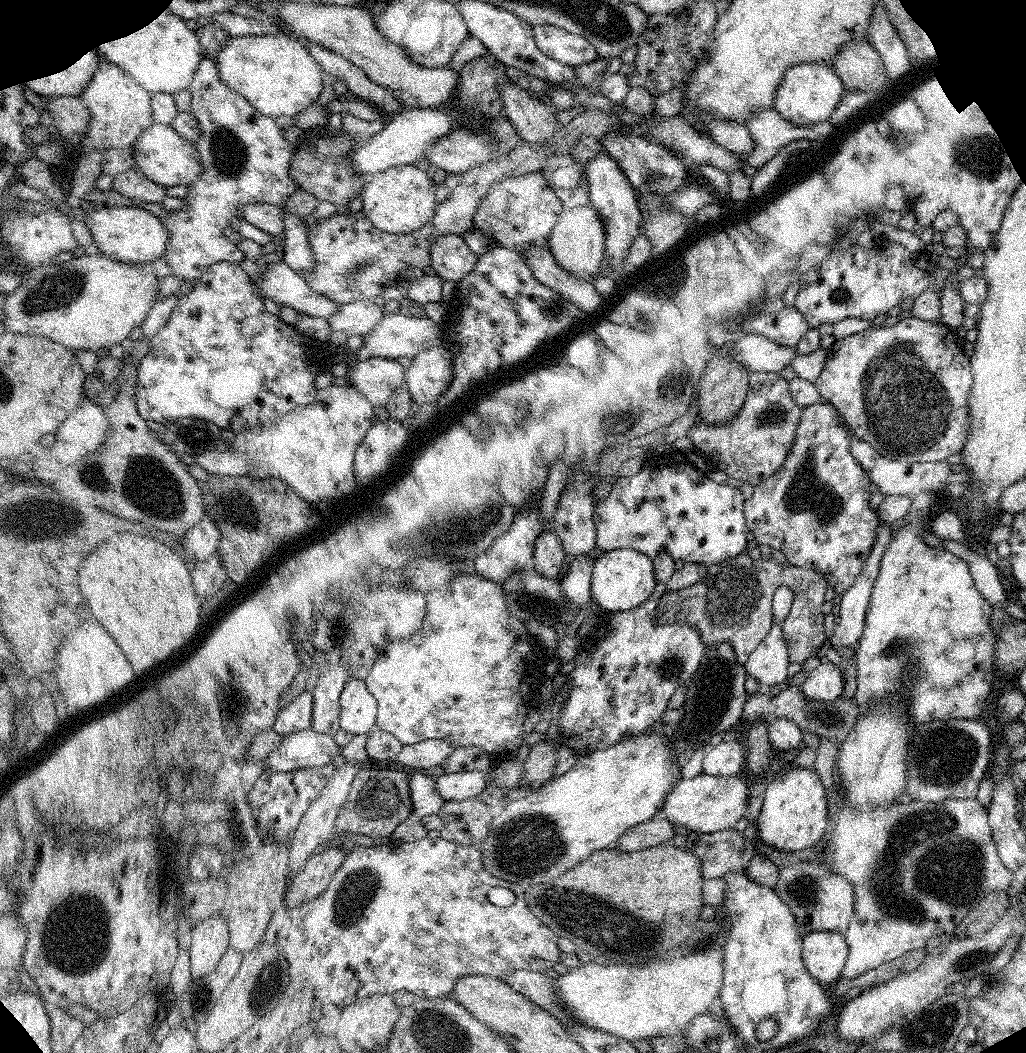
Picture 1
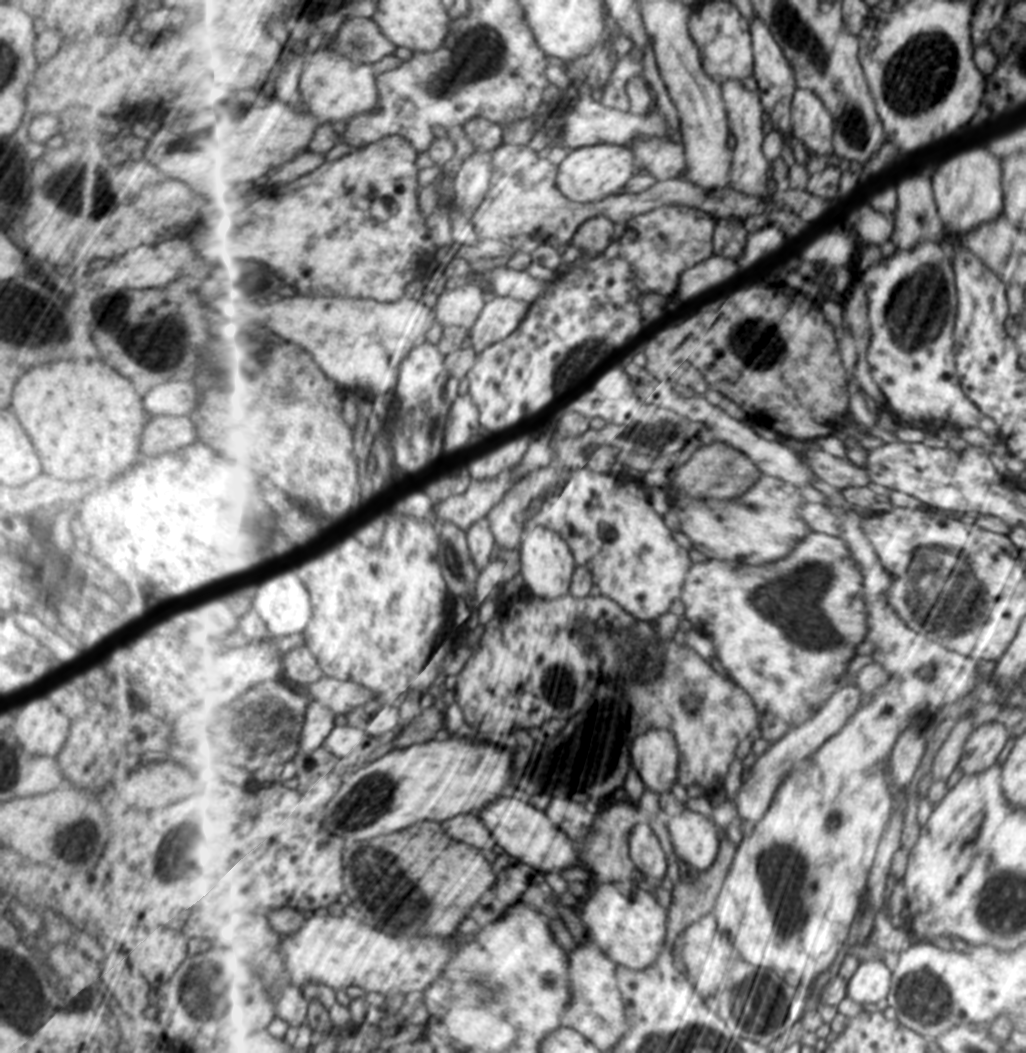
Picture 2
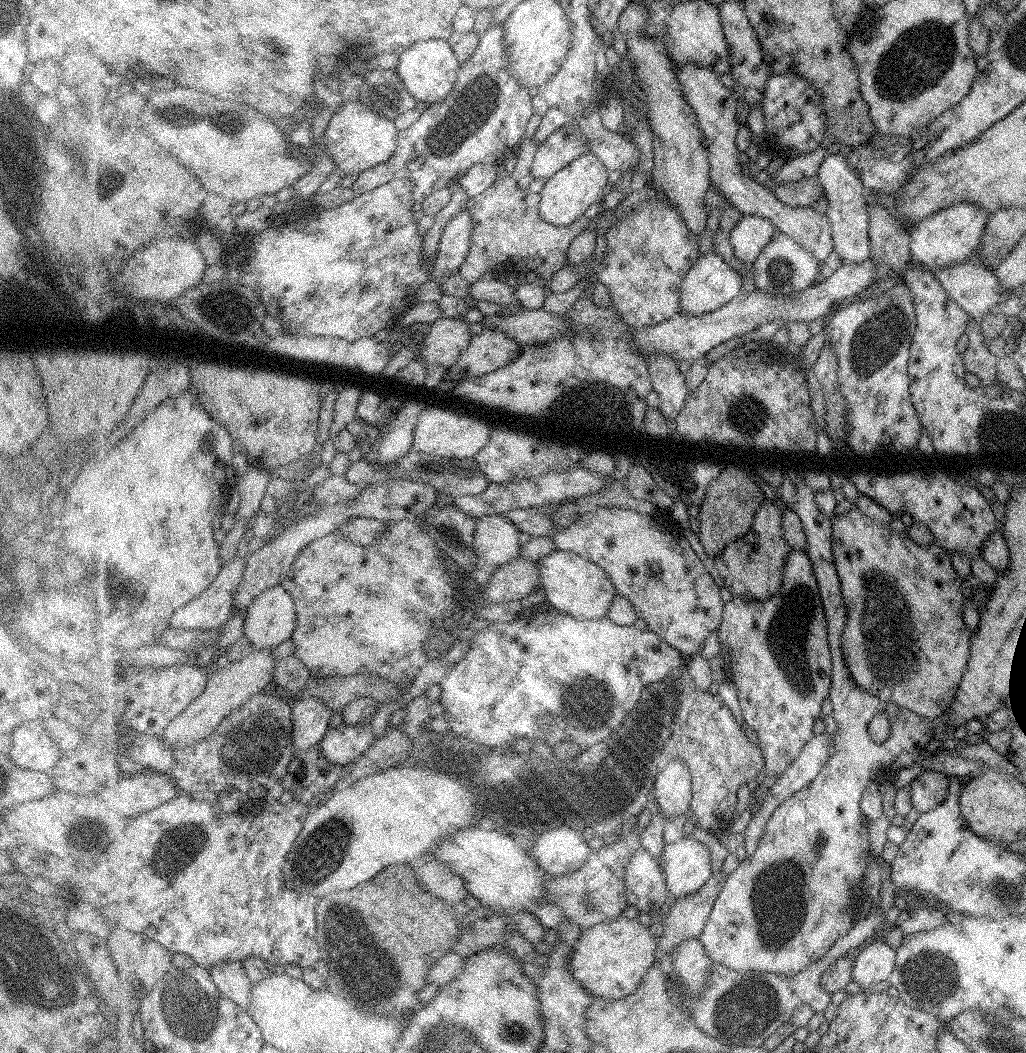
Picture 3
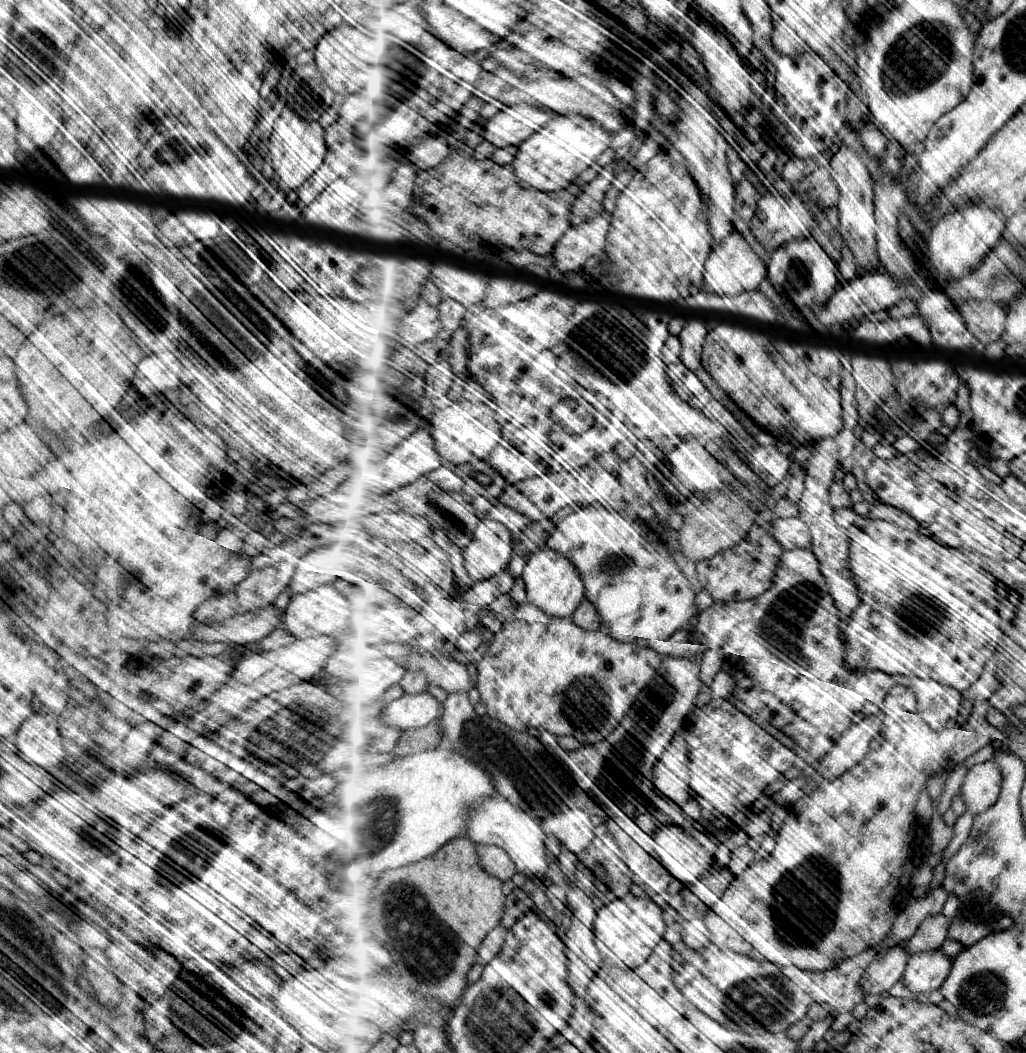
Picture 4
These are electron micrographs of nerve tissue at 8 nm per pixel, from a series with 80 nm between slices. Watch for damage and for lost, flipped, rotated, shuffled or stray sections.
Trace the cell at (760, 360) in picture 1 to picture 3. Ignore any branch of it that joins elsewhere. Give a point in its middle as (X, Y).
(570, 416)

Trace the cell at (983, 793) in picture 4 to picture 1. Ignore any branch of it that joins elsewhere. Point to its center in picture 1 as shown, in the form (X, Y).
(1018, 496)

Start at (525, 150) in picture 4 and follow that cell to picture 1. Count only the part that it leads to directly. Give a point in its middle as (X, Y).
(400, 200)

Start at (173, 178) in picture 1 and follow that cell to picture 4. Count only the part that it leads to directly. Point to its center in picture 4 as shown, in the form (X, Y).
(348, 57)

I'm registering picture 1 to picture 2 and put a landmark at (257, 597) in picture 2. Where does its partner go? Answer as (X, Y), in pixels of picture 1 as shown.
(338, 717)

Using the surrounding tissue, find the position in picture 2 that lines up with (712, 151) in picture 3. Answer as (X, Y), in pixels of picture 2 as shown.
(737, 154)

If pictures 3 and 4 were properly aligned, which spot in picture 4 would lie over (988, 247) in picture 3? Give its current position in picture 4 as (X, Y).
(1001, 269)

